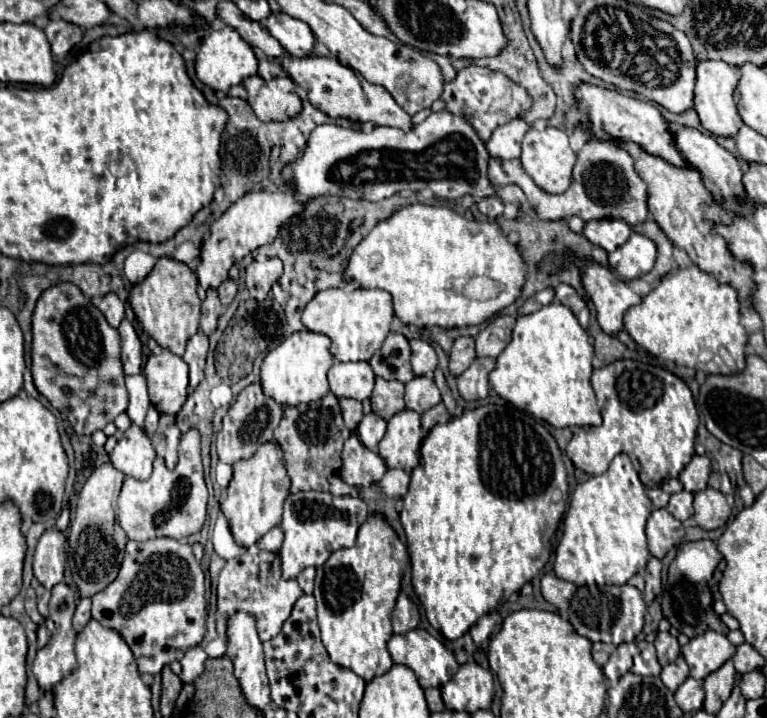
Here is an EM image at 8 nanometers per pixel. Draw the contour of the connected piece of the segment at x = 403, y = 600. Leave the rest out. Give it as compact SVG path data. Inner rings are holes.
M399 595L395 611L391 615L393 621L393 633L395 635L405 635L407 631L415 629L419 625L419 609L417 605L407 597L407 595Z

